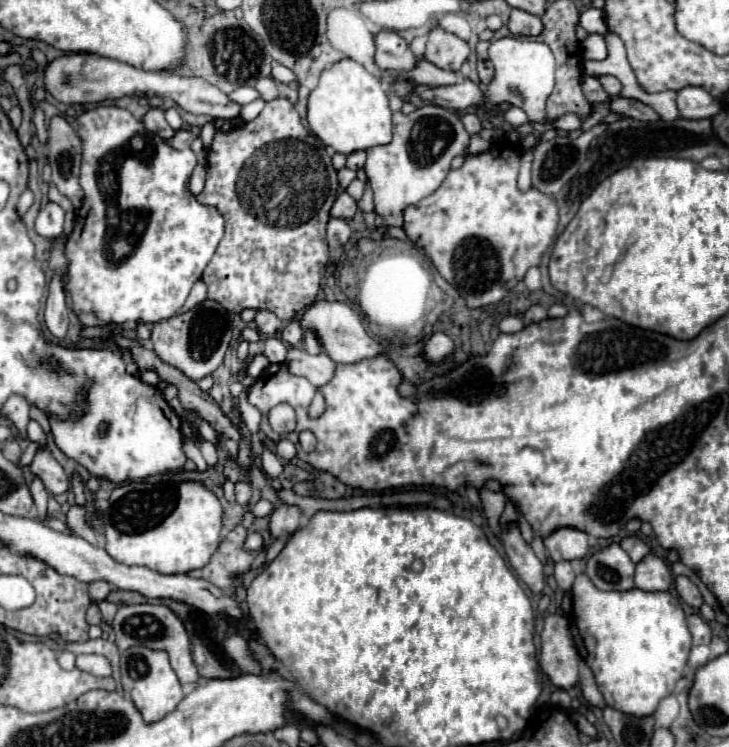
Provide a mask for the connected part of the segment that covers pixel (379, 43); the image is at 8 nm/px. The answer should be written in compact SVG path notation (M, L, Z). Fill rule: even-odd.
M380 31L376 35L376 65L390 71L410 71L418 65L410 43L394 31Z

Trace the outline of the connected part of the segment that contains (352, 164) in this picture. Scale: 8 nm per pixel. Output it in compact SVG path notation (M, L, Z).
M356 151L356 153L348 155L346 167L354 169L354 171L360 171L360 169L364 169L364 163L366 163L366 153L364 151Z

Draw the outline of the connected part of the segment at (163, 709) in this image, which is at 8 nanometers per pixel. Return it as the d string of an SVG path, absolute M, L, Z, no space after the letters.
M130 647L120 653L120 673L122 673L122 687L124 689L130 687L130 697L148 725L164 719L184 699L182 687L168 663L166 651L154 651L148 647Z

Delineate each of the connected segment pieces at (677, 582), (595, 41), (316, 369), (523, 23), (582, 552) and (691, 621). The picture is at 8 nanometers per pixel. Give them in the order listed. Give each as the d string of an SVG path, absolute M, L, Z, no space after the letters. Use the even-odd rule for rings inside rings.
M678 575L674 579L674 587L676 587L676 593L680 595L680 599L684 603L688 603L694 609L700 609L700 605L704 603L704 599L702 599L702 593L700 593L698 585L692 579L688 579L686 575Z
M590 33L582 43L582 57L584 59L594 59L594 61L602 61L608 57L608 47L606 47L606 39L600 33Z
M298 347L288 349L284 363L292 375L306 377L316 387L326 385L332 379L334 367L336 367L336 363L326 353L308 355L304 349L298 349Z
M512 9L508 27L514 35L526 35L526 37L536 37L544 29L540 17L532 15L532 13L526 13L526 11L520 11L520 9Z
M568 527L554 531L550 537L544 539L544 545L552 561L584 559L590 553L588 535L578 529L568 529Z
M694 613L694 615L688 617L688 629L692 633L692 643L694 645L708 645L710 643L710 639L712 639L710 627L700 615Z

